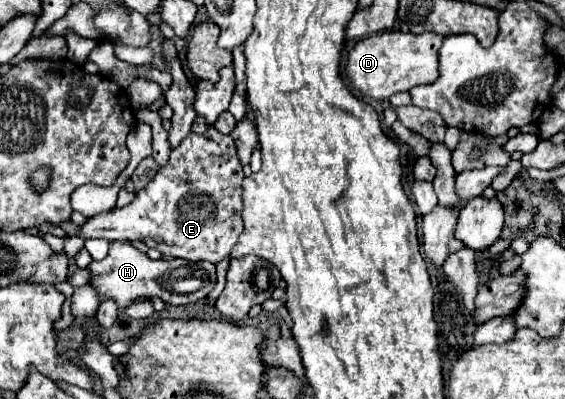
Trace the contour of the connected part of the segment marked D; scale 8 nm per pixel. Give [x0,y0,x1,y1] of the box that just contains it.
[345,32,443,100]

